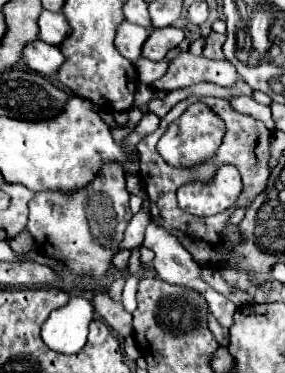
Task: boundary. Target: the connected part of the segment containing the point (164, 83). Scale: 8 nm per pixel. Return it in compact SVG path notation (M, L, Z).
M182 52L174 58L168 72L156 82L152 82L152 88L160 92L172 92L200 82L232 86L236 78L238 78L236 70L226 60L210 60L206 56L194 56L190 52Z

